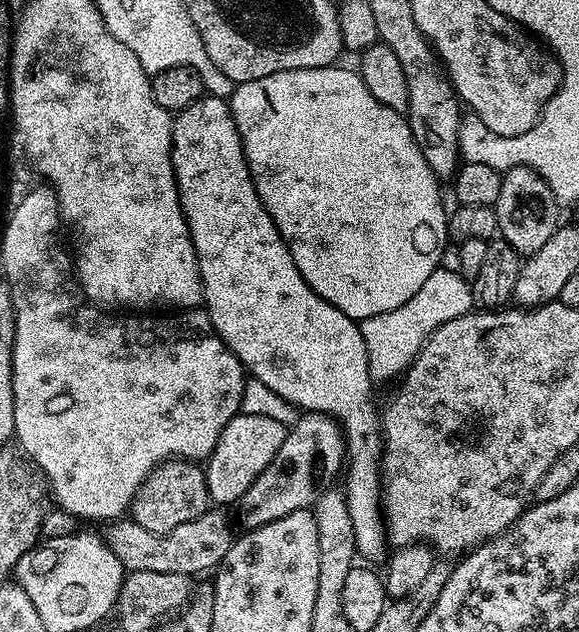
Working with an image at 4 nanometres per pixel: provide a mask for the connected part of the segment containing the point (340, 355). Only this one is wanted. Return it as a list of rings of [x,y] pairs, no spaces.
[[[204,94],[203,98],[193,101],[193,105],[174,116],[171,160],[181,209],[187,218],[197,253],[203,282],[203,303],[213,329],[239,358],[250,378],[261,381],[261,385],[269,385],[277,397],[298,407],[300,412],[329,415],[341,424],[345,455],[349,460],[347,474],[351,484],[345,487],[345,494],[349,518],[353,520],[355,550],[360,560],[371,565],[382,564],[389,555],[378,487],[383,462],[383,428],[380,412],[377,407],[375,411],[375,403],[371,400],[373,380],[369,373],[365,337],[359,323],[341,313],[341,309],[329,305],[329,301],[325,301],[307,284],[305,277],[301,277],[273,217],[269,217],[265,205],[261,205],[261,197],[257,197],[228,100]]]

